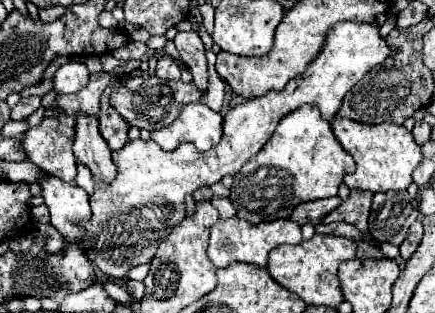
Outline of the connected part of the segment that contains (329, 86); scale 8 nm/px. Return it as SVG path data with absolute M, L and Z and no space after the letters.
M342 21L328 33L316 61L310 63L302 75L288 81L282 91L268 91L262 97L232 107L224 117L224 135L212 151L200 153L192 143L182 143L174 151L162 151L152 139L128 141L122 149L112 151L118 175L110 185L94 185L94 193L90 195L92 219L84 223L86 237L82 241L82 251L104 275L118 279L132 267L150 263L160 239L166 239L170 229L184 219L182 205L186 195L192 195L200 187L214 185L224 175L234 175L264 147L280 119L298 107L312 103L320 109L322 119L330 121L340 109L342 97L364 73L384 63L390 53L384 37L378 35L376 23Z

